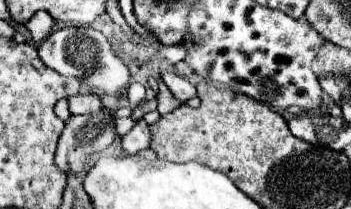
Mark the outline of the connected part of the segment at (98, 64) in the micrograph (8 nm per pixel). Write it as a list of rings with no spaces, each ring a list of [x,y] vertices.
[[[63,28],[51,32],[39,46],[41,60],[63,76],[77,76],[97,94],[119,94],[129,84],[127,66],[111,52],[105,36],[93,28]]]

